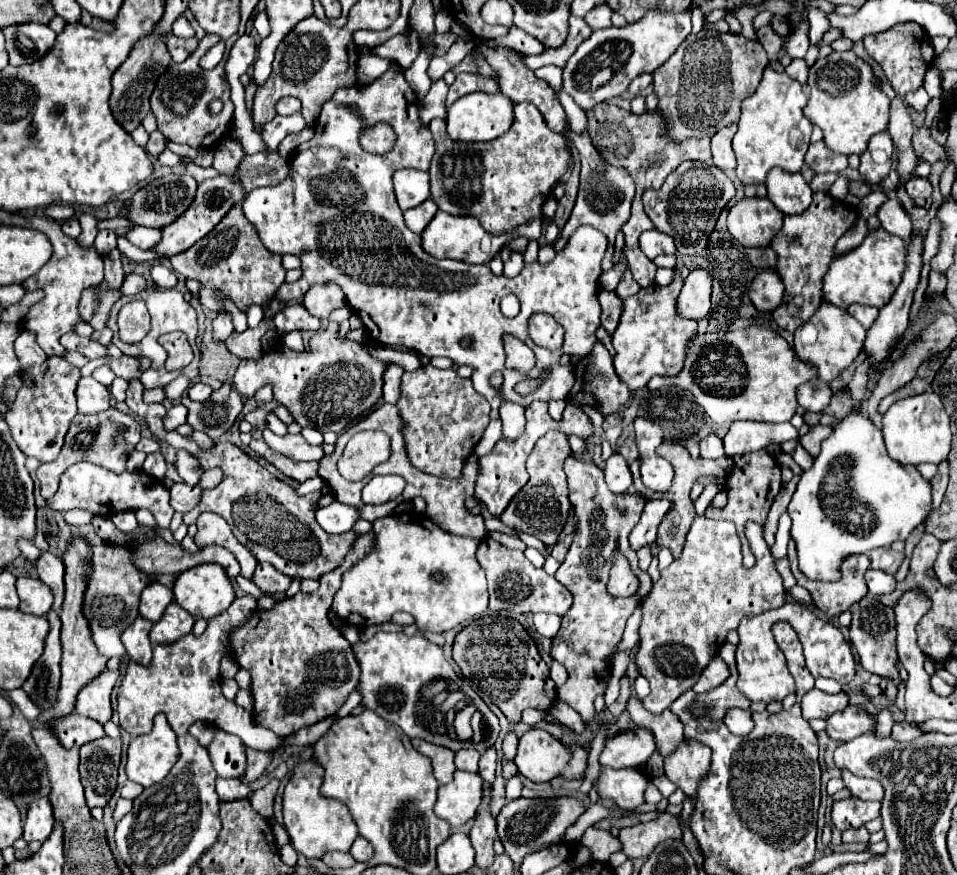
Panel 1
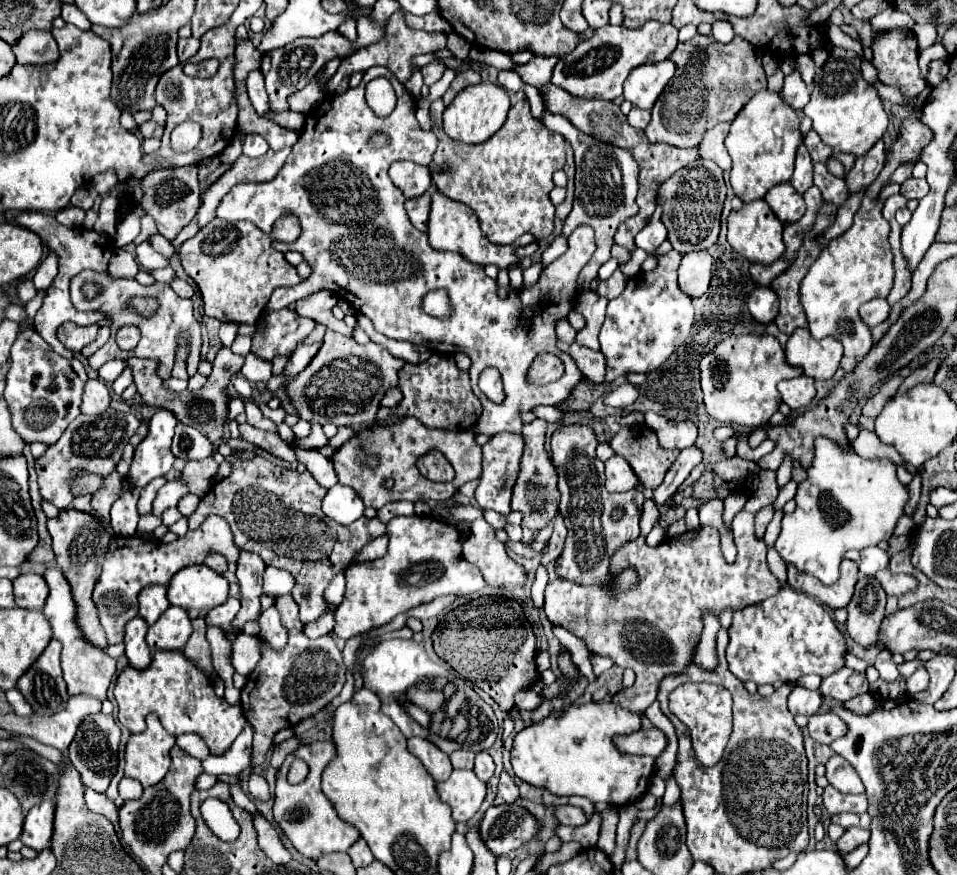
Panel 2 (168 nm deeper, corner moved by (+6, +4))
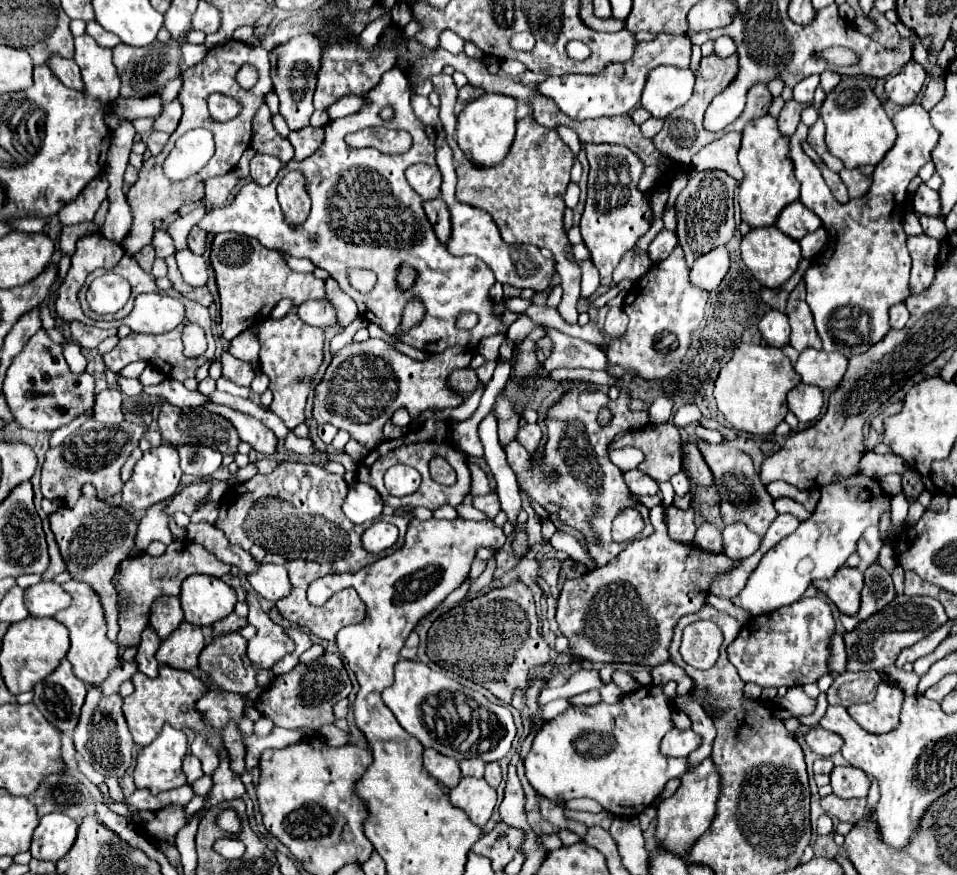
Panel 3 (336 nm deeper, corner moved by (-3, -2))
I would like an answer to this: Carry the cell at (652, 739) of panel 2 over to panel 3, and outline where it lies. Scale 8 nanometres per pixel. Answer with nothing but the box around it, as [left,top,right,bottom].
[660,729,702,757]

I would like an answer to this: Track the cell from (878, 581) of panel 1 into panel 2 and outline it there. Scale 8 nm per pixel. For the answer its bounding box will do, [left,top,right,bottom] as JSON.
[859,547,889,575]

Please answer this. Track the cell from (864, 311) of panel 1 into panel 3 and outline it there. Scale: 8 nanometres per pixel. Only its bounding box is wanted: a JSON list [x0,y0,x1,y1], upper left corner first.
[890,303,910,329]

